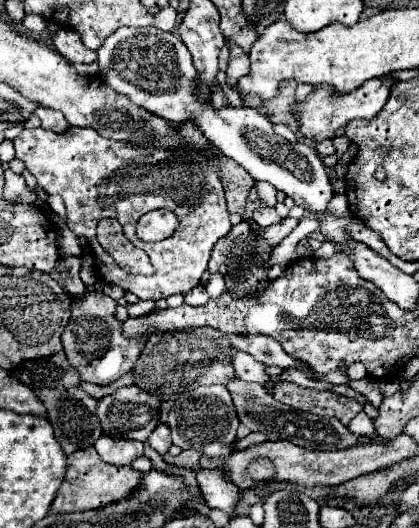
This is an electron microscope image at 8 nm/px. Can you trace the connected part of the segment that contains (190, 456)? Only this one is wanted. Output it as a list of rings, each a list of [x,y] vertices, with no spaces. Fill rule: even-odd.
[[[189,449],[182,451],[178,456],[172,456],[169,453],[162,455],[163,460],[168,465],[173,465],[178,468],[190,468],[197,469],[199,467],[199,460],[202,456],[202,453],[197,449]]]

